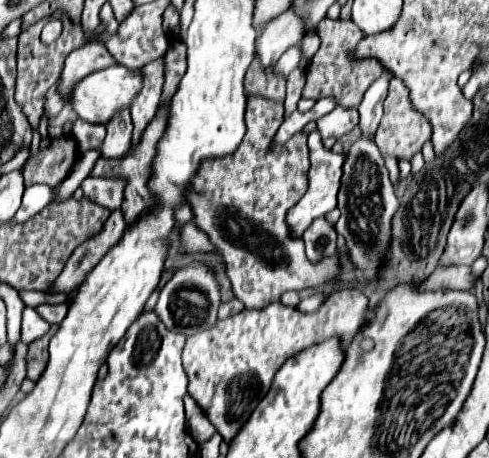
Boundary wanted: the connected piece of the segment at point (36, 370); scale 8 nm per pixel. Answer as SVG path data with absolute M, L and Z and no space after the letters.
M52 327L44 337L32 341L28 345L28 355L26 355L26 377L36 381L36 377L42 375L46 361L48 361L48 341L56 333L56 327Z

